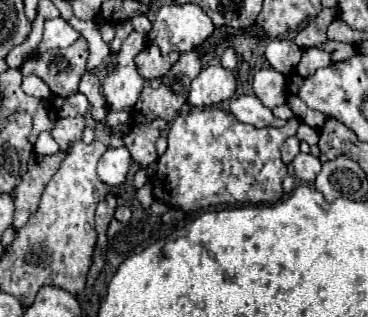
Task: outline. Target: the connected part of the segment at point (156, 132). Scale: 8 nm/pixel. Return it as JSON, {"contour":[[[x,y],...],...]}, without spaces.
{"contour":[[[154,120],[150,124],[136,124],[132,126],[130,134],[124,138],[124,146],[128,148],[134,162],[140,164],[142,168],[158,160],[154,144],[160,138],[164,128],[166,128],[164,120]]]}

